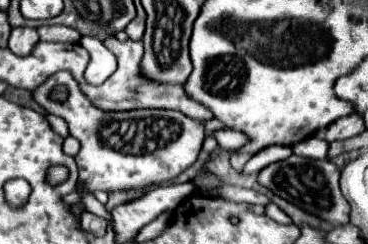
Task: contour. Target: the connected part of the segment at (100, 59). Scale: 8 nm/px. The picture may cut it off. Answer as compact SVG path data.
M81 37L81 45L91 55L91 61L87 65L87 77L89 79L107 79L117 67L115 55L95 37Z

